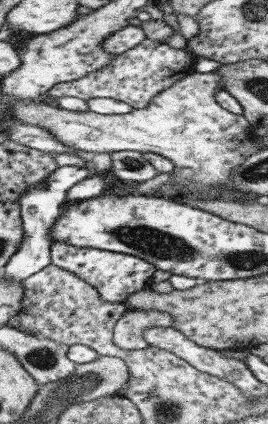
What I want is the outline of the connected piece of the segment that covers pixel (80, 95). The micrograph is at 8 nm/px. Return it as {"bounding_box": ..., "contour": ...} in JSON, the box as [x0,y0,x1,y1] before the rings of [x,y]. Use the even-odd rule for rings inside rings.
{"bounding_box":[46,38,196,109],"contour":[[[146,38],[130,50],[114,55],[106,66],[86,74],[80,80],[54,85],[46,99],[53,102],[68,96],[88,102],[94,98],[110,98],[129,104],[132,109],[146,108],[160,92],[194,73],[195,61],[196,56],[190,55],[186,48],[173,48],[168,43]]]}

